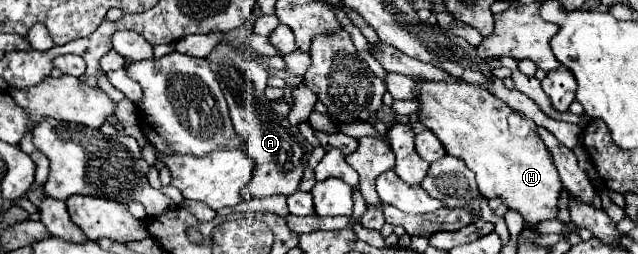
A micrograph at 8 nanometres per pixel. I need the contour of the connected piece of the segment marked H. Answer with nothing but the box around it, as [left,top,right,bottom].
[418,81,564,229]

